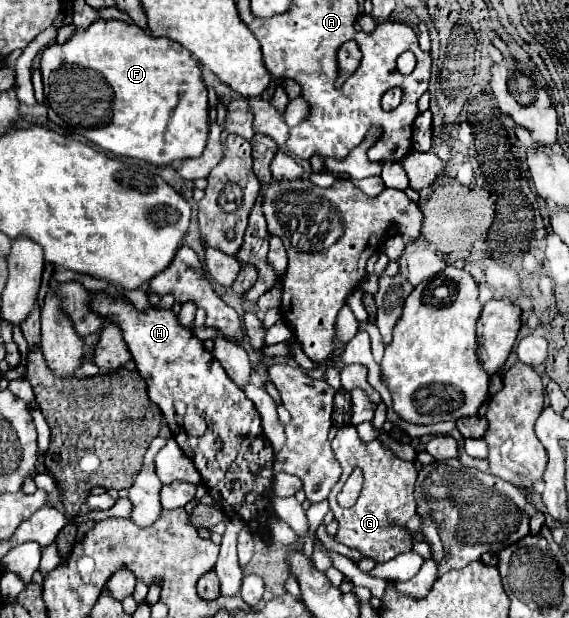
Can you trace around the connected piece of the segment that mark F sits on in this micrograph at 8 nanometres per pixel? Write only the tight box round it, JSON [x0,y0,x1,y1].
[40,20,208,166]

